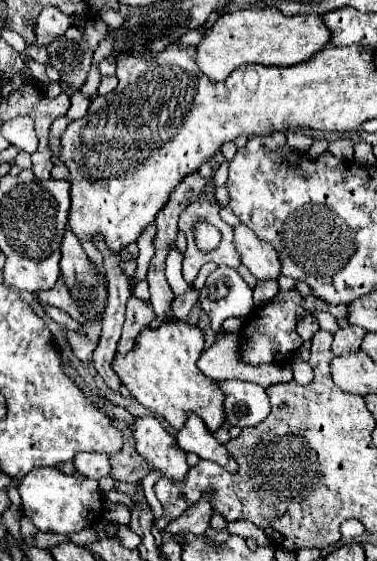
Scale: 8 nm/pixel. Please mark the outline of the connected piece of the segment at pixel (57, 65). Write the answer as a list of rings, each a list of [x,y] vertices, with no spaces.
[[[89,20],[85,34],[79,36],[79,30],[71,26],[63,40],[49,44],[49,64],[61,74],[61,82],[69,90],[79,90],[91,68],[91,56],[97,44],[107,36],[107,24],[99,20]]]

